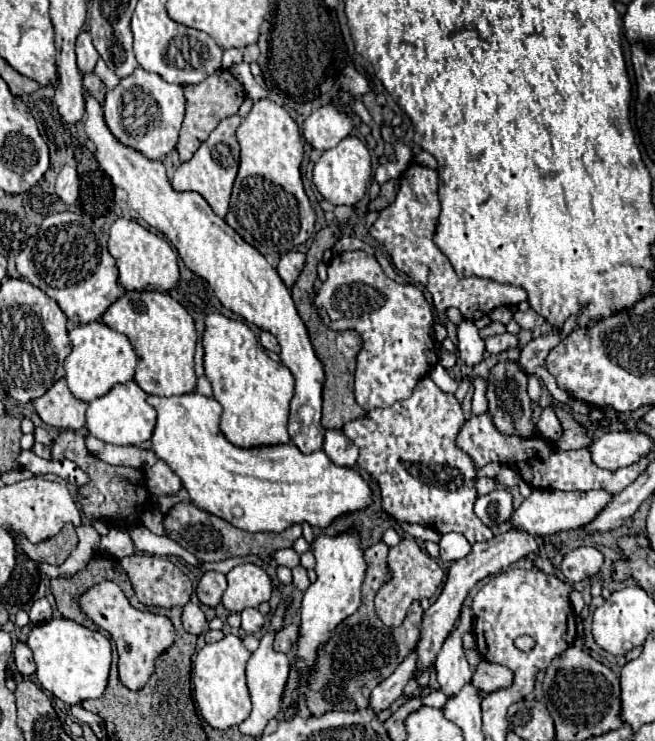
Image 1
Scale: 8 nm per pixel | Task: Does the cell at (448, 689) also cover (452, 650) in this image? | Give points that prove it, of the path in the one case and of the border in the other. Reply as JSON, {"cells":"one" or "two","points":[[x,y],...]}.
{"cells":"one","points":[[456,670]]}

